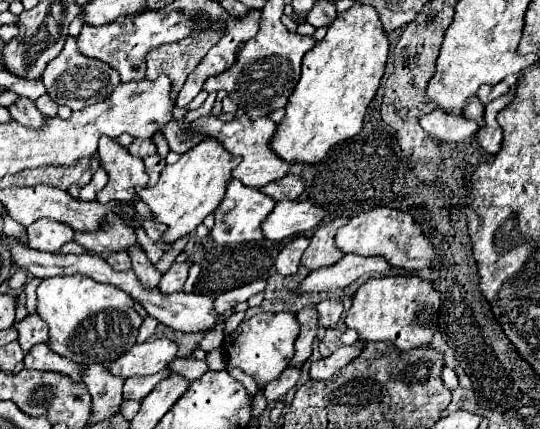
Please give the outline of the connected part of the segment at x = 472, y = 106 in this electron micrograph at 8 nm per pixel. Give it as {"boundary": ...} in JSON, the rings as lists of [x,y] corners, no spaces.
{"boundary":[[[471,97],[471,99],[467,101],[465,117],[471,119],[471,121],[475,121],[479,127],[483,127],[483,123],[485,123],[485,119],[483,119],[483,105],[479,103],[477,97]]]}

